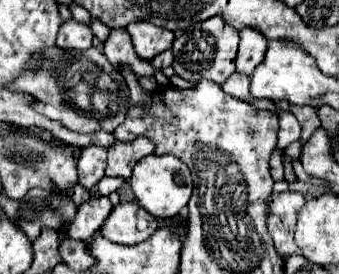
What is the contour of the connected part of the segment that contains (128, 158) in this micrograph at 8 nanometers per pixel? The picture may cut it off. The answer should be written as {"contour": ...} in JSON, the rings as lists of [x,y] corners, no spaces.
{"contour":[[[137,137],[133,141],[129,141],[129,143],[117,141],[107,151],[107,171],[105,171],[105,175],[129,179],[133,165],[139,159],[151,155],[153,149],[155,149],[155,145],[147,137]]]}

